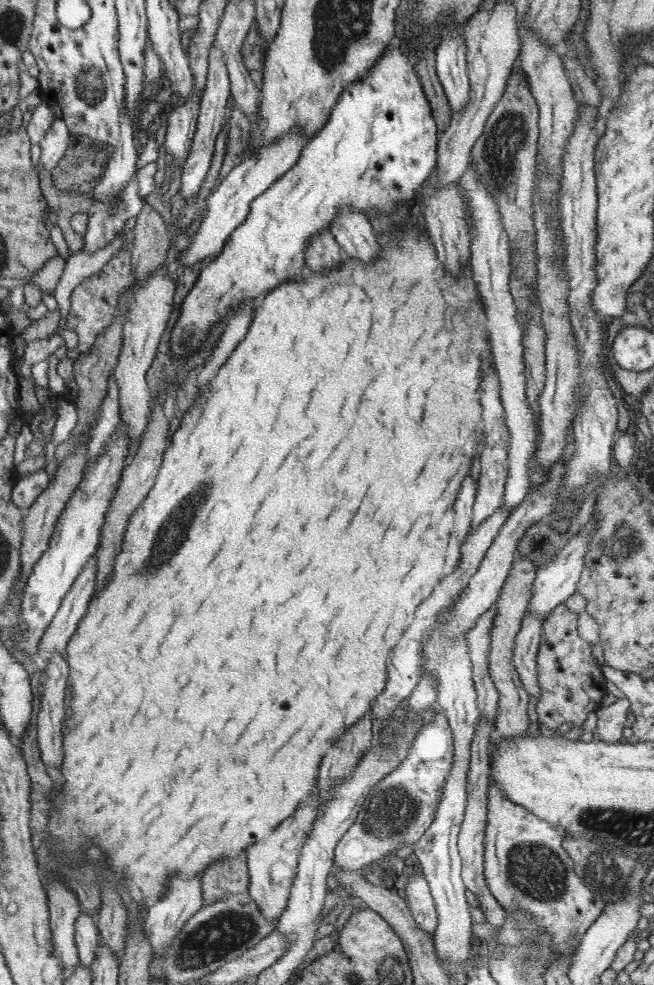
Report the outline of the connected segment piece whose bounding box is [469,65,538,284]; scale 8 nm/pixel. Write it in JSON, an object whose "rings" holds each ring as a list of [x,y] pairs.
{"rings":[[[513,65],[510,75],[506,80],[501,98],[493,105],[489,113],[481,136],[474,140],[470,148],[470,162],[474,164],[474,170],[478,174],[478,181],[496,204],[501,226],[508,238],[509,265],[513,267],[514,274],[522,282],[535,282],[536,284],[536,230],[534,227],[532,190],[534,189],[534,177],[536,172],[536,144],[538,139],[538,108],[532,93],[528,89],[527,77],[519,67]]]}

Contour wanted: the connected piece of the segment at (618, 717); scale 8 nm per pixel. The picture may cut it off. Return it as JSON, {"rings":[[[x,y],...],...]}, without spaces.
{"rings":[[[625,697],[597,710],[600,720],[596,722],[596,732],[600,741],[607,743],[623,741],[622,723],[625,722],[625,715],[629,710],[630,704]]]}

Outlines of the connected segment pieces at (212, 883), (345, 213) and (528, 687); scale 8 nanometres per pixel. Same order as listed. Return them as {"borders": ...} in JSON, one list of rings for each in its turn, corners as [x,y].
{"borders":[[[[245,852],[209,866],[205,876],[201,874],[200,881],[203,906],[213,904],[228,894],[243,894],[248,885]]],[[[352,206],[338,208],[328,231],[340,246],[343,256],[367,265],[379,254],[381,247],[365,214]]],[[[525,612],[519,630],[514,636],[514,645],[510,662],[517,673],[518,682],[531,698],[539,698],[537,682],[536,652],[539,644],[541,626],[546,617],[533,617]]]]}

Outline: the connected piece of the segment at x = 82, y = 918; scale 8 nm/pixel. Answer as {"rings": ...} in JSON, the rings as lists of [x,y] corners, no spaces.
{"rings":[[[80,913],[75,919],[74,929],[78,962],[87,969],[95,959],[95,951],[97,951],[98,946],[98,929],[93,919],[83,913]]]}

